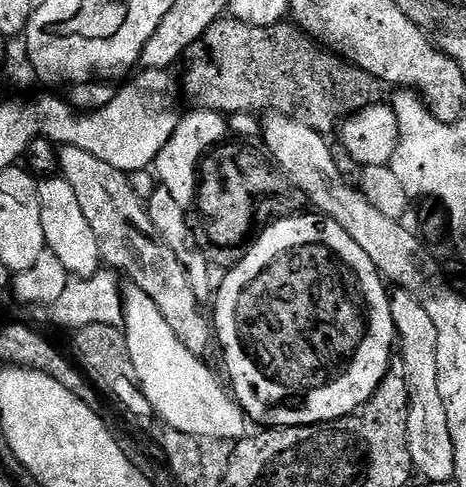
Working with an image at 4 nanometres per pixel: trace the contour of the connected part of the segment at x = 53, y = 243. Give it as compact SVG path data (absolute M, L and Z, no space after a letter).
M47 177L38 184L38 189L42 228L45 229L48 250L57 255L70 276L88 279L95 275L103 265L100 246L72 186L62 177Z

